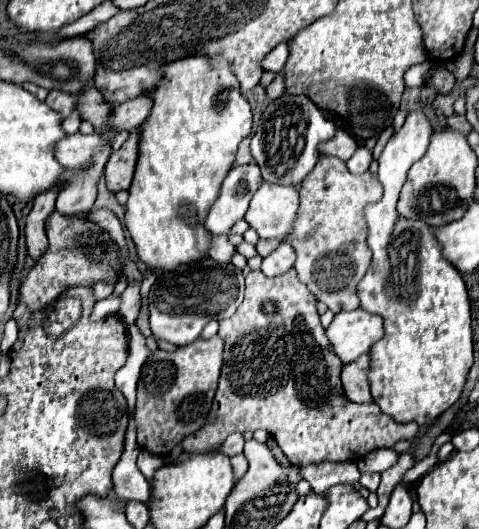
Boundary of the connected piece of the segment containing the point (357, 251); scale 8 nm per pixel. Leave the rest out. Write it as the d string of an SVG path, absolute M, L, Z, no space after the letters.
M324 156L318 160L314 172L300 184L300 208L294 232L288 240L296 250L294 270L298 278L324 302L334 314L344 310L356 310L360 300L356 286L370 266L370 250L366 248L366 222L362 220L362 208L368 202L382 198L382 186L370 172L352 174L336 156Z

